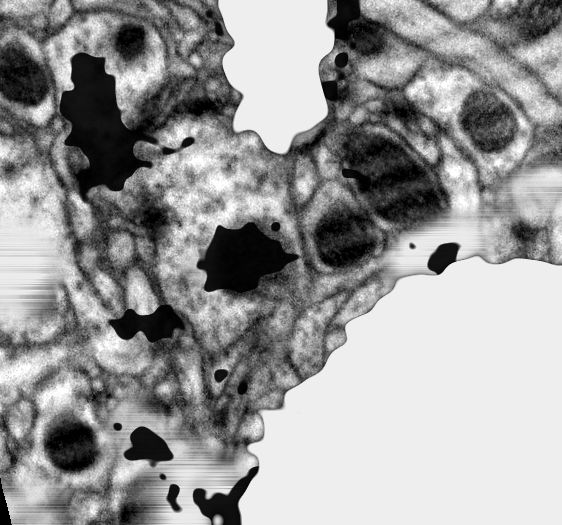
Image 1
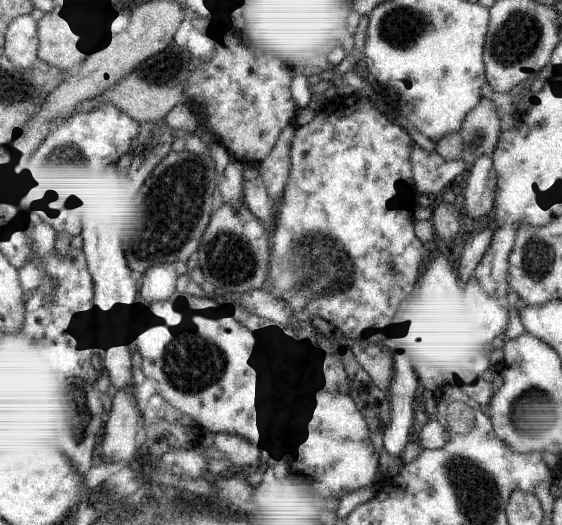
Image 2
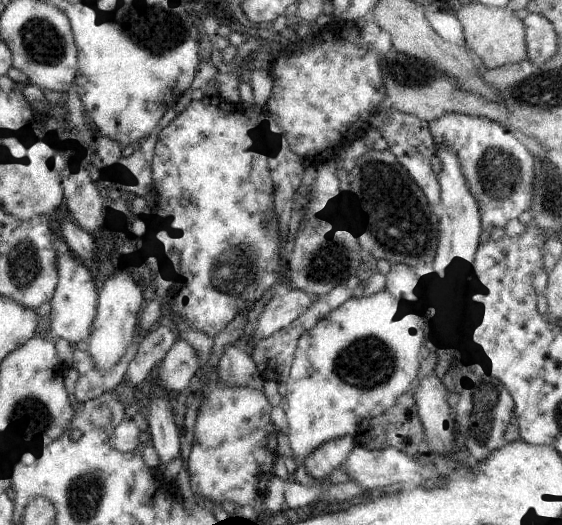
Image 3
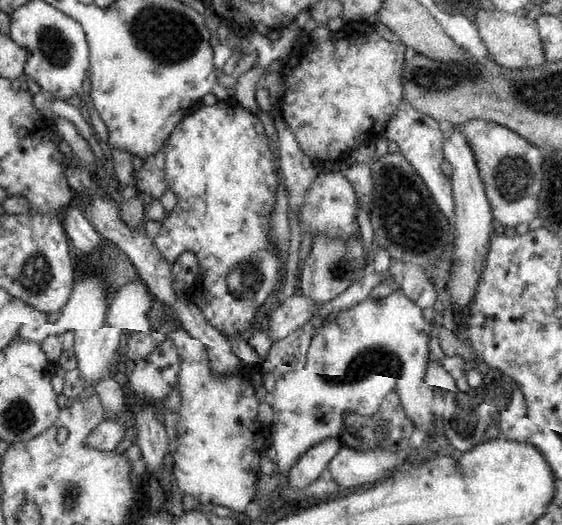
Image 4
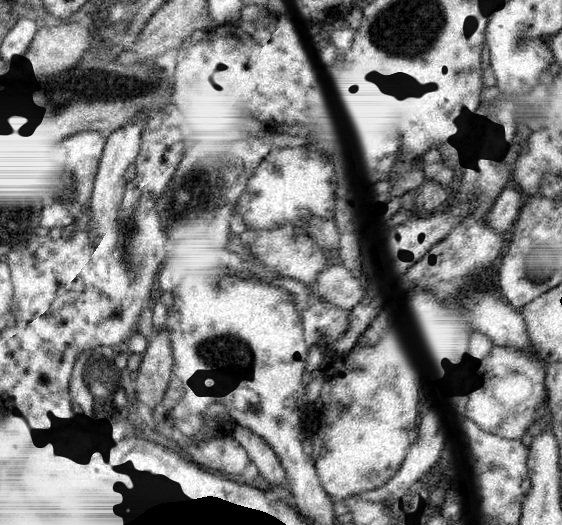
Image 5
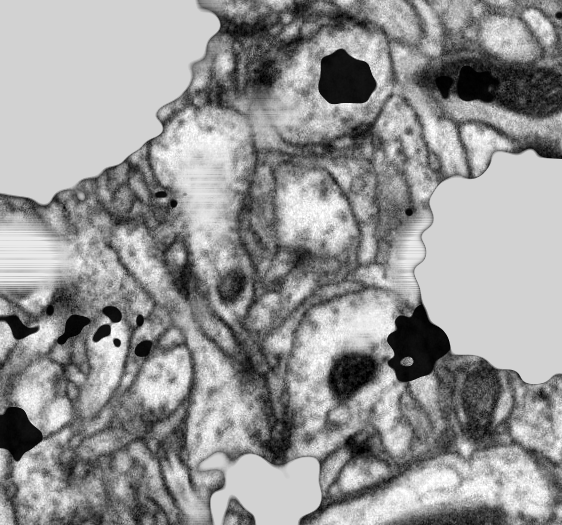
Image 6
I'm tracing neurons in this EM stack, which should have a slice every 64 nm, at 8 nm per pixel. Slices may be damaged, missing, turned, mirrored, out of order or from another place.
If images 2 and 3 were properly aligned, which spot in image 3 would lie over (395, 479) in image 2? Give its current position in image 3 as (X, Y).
(166, 479)

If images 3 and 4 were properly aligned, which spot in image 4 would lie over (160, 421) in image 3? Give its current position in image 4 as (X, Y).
(147, 418)

